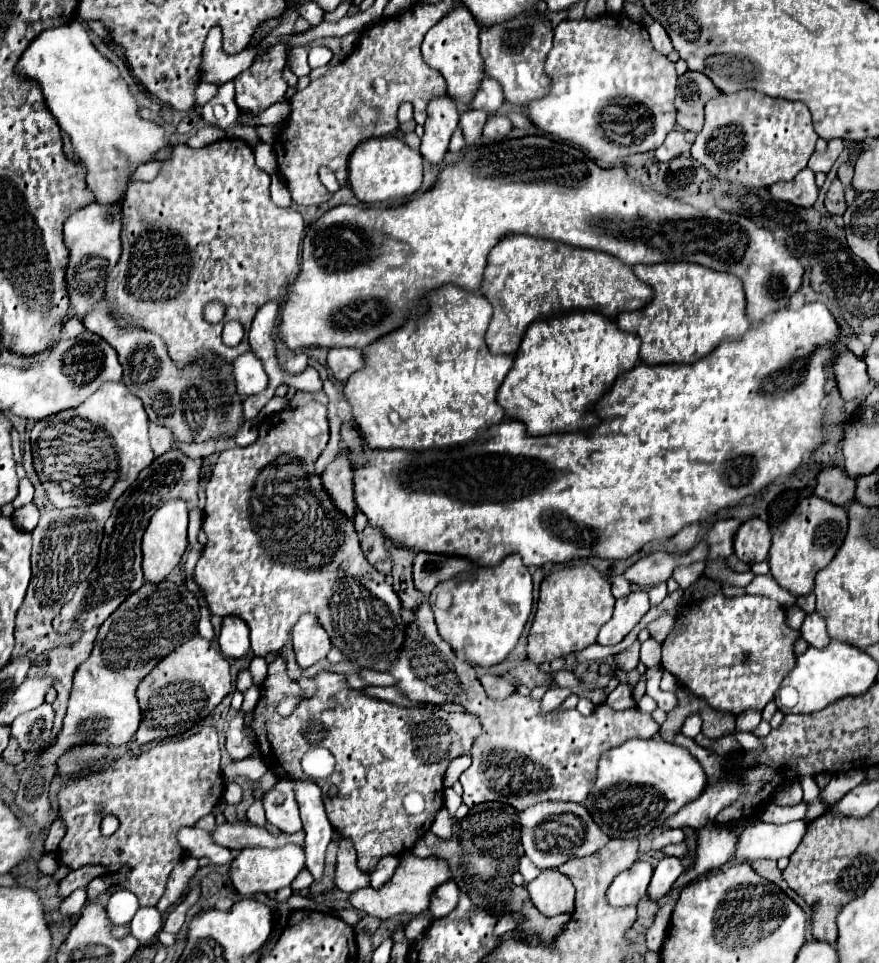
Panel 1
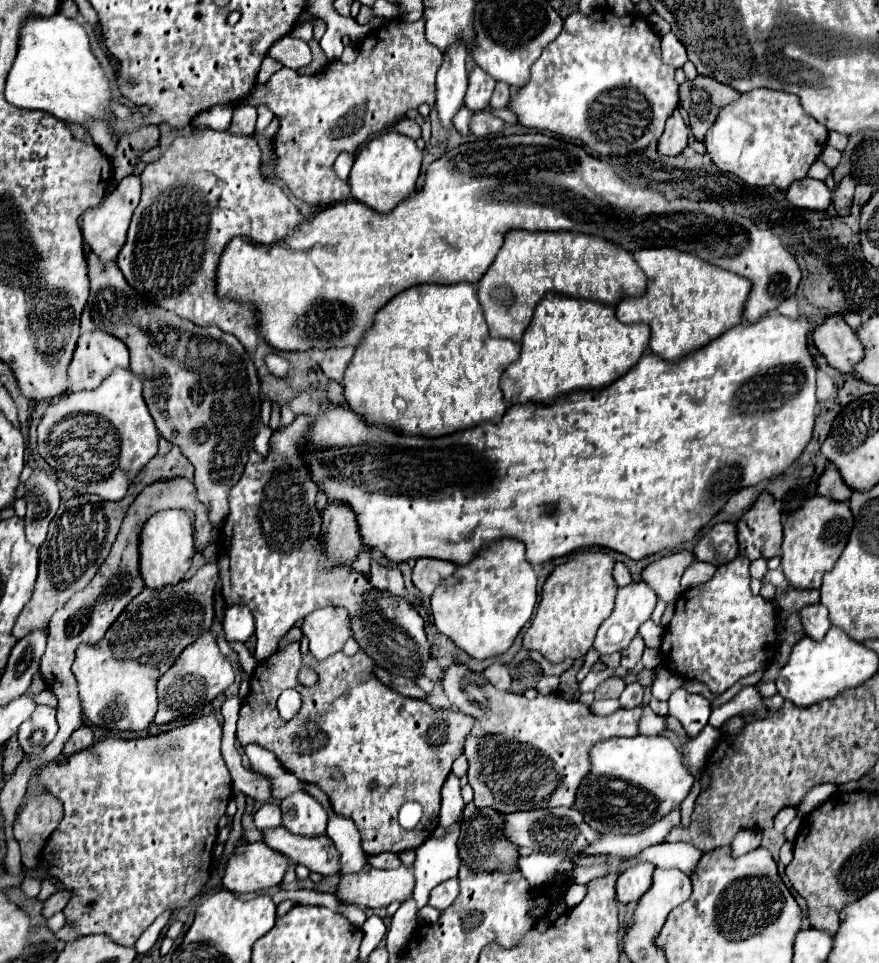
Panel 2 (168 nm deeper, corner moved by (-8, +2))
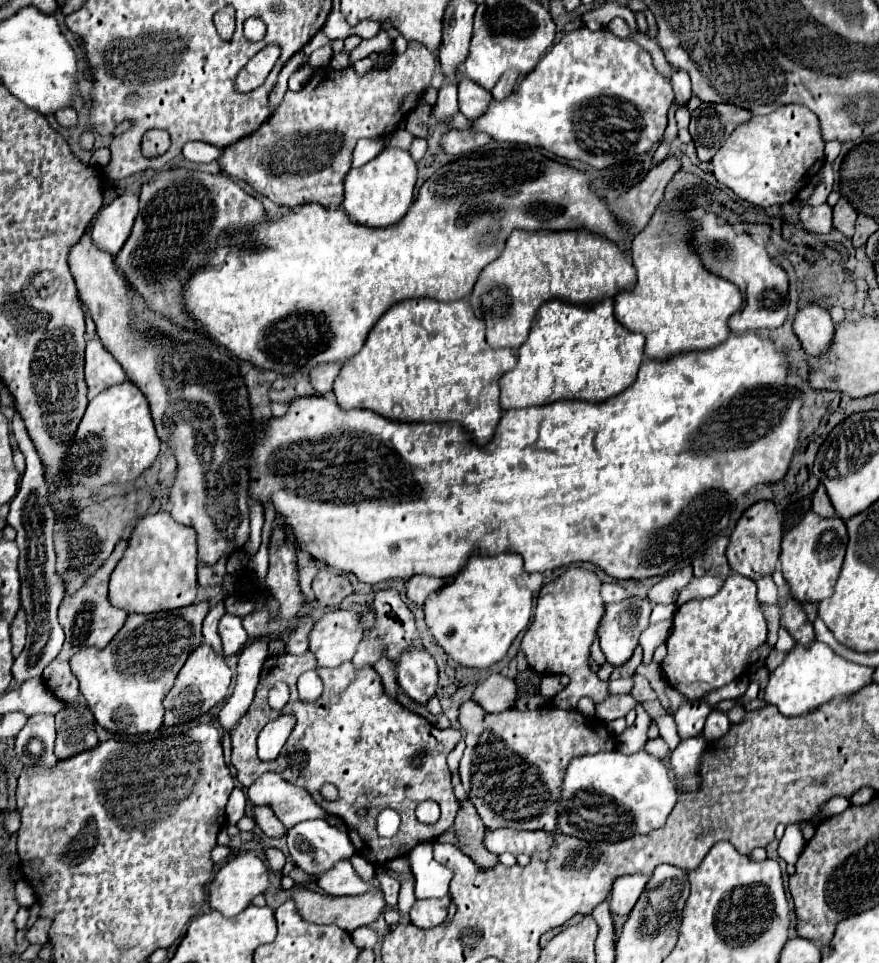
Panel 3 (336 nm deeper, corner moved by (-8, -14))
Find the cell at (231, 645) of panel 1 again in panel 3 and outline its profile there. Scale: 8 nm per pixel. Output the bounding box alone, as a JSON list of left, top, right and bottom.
[218,614,248,656]

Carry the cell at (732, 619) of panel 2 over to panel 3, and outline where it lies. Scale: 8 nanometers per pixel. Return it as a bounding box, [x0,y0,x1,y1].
[660,572,766,700]

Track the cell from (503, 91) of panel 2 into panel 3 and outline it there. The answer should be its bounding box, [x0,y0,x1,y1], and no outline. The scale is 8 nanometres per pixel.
[492,70,518,100]

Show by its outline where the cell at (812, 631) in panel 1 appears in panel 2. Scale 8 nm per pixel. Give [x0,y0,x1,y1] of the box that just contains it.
[798,604,830,640]

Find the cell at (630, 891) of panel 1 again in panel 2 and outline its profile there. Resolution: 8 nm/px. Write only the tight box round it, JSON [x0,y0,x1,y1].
[616,862,654,904]

